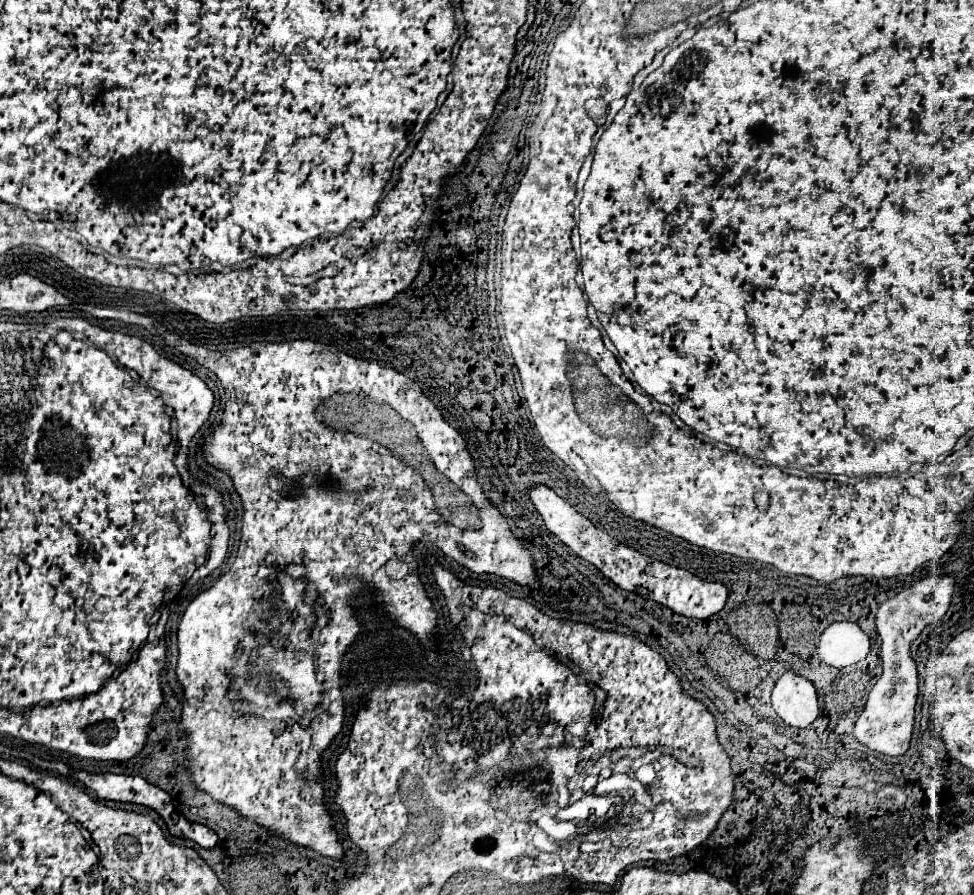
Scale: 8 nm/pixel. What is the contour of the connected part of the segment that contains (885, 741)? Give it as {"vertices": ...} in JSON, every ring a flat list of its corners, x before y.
{"vertices":[[949,576,925,578,915,582,911,588,901,590,897,596,889,598,879,606,875,626,881,638,883,674,877,680,877,684,871,688,865,710,857,718,855,730,853,730,853,736,869,750,887,754,887,756,903,756,909,750,917,694,919,694,917,664,909,654,909,646,927,624,933,624,945,616,951,602,953,588,955,588,955,582]]}

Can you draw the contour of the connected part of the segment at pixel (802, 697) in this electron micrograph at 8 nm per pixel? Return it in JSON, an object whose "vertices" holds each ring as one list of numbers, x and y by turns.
{"vertices":[[787,672,777,680,771,704,777,716,793,728,807,728,819,716,815,686,793,672]]}

